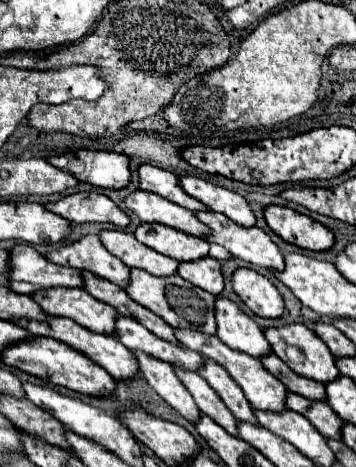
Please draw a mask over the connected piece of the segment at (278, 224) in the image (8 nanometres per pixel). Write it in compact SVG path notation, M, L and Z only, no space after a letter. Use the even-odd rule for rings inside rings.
M265 206L263 214L267 226L289 244L309 250L327 250L333 246L331 230L293 208Z

